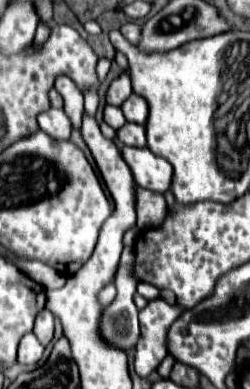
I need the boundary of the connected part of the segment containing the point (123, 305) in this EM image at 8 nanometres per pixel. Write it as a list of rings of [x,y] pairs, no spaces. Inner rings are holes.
[[[127,245],[121,255],[119,273],[115,277],[117,297],[111,305],[105,307],[99,319],[99,333],[107,339],[109,345],[129,351],[137,345],[141,337],[141,327],[137,321],[137,307],[133,303],[137,281],[131,275],[133,265],[133,247]]]

